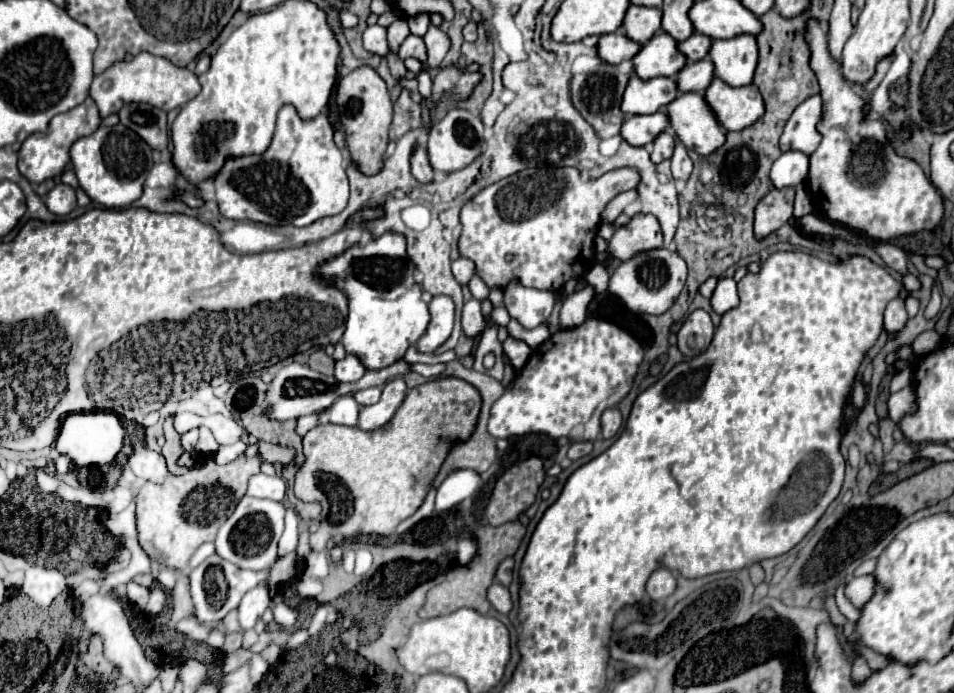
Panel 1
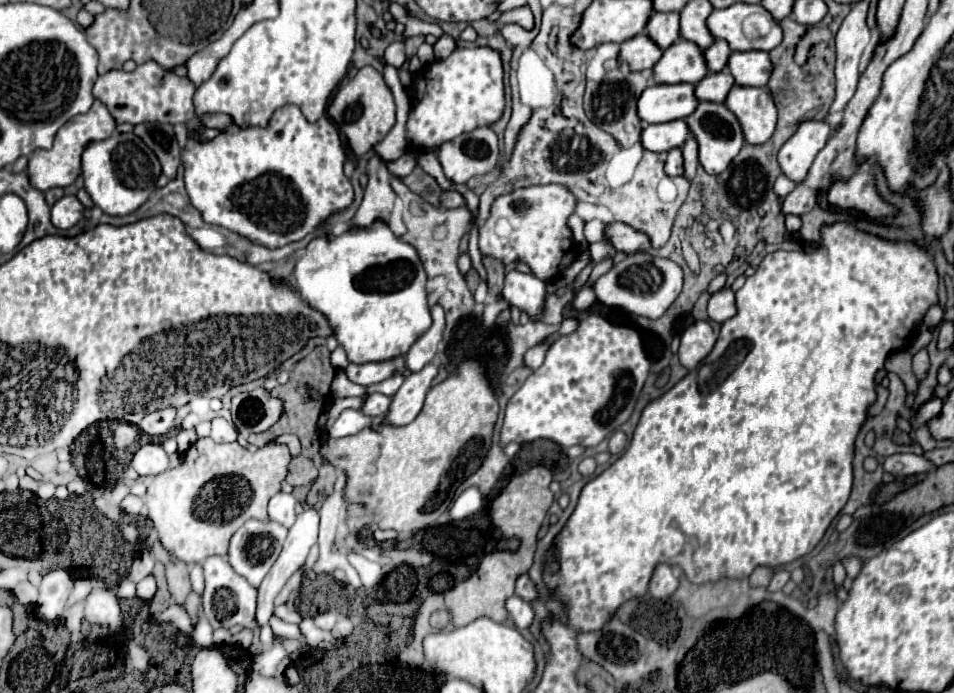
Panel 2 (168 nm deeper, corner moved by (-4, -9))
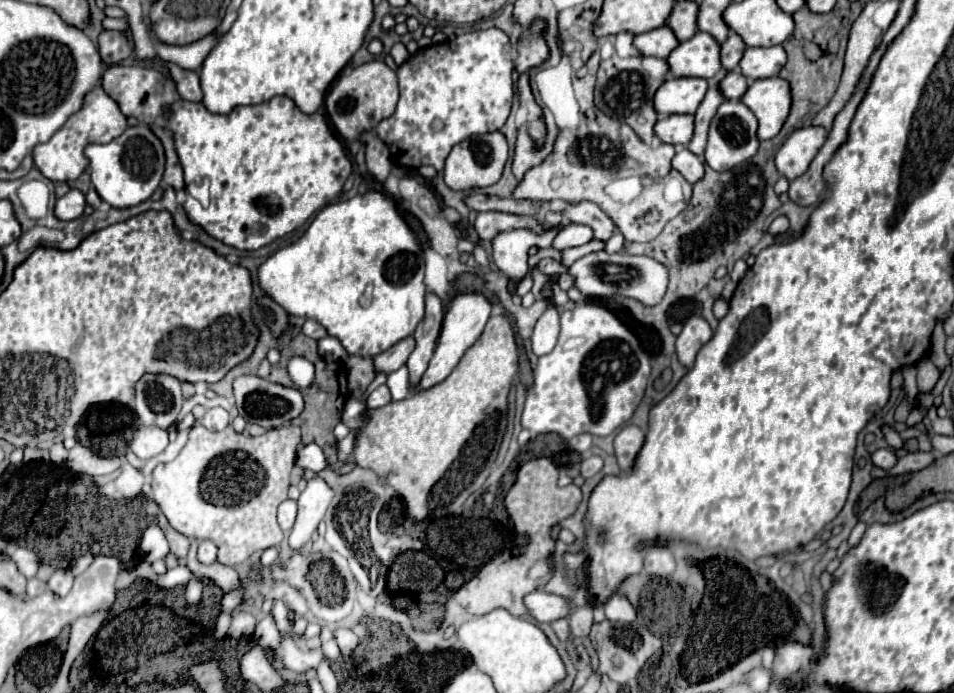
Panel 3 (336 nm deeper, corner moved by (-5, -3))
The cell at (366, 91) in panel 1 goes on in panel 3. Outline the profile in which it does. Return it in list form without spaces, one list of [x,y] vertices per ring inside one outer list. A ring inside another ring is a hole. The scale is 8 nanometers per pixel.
[[[375,59],[355,67],[349,75],[341,75],[331,87],[325,99],[325,107],[341,139],[355,141],[363,131],[371,131],[383,117],[389,117],[395,111],[397,99],[399,99],[399,89],[395,71],[389,69],[383,61]]]

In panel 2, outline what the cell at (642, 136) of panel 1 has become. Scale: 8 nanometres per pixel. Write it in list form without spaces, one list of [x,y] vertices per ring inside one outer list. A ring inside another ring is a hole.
[[[682,119],[670,121],[670,123],[660,123],[660,125],[648,125],[642,131],[642,147],[654,153],[670,151],[674,147],[680,147],[688,139],[688,127]]]

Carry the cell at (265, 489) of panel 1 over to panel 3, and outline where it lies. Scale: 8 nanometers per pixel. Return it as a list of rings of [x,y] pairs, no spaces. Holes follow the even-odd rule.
[[[287,499],[283,505],[279,505],[279,513],[277,513],[277,519],[279,519],[279,525],[283,531],[289,531],[295,523],[295,515],[297,515],[297,503]]]

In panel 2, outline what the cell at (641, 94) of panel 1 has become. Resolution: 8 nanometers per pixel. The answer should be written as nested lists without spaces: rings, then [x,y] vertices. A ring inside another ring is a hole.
[[[690,83],[652,85],[638,99],[638,117],[644,123],[666,123],[688,117],[696,105],[694,85]]]

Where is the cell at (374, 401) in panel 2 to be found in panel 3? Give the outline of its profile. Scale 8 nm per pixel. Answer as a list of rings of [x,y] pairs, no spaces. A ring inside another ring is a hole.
[[[379,385],[367,399],[369,409],[377,409],[377,407],[385,407],[387,403],[391,403],[391,393],[387,385]]]

